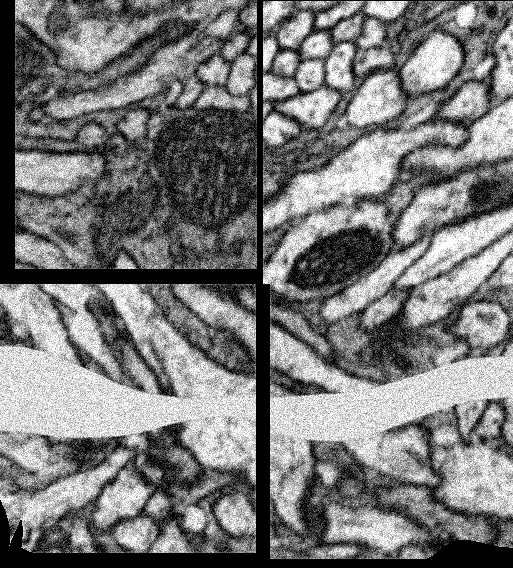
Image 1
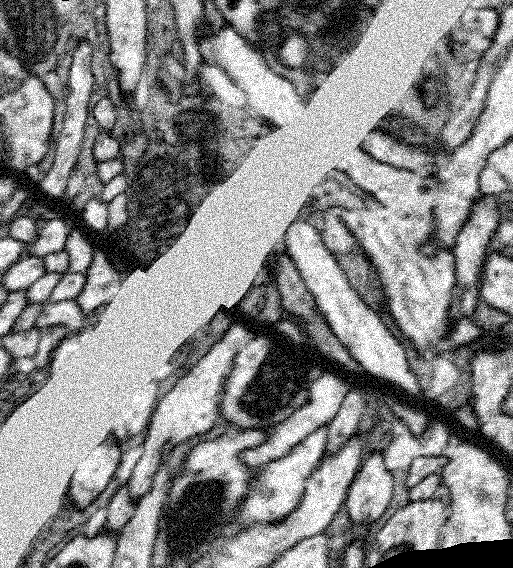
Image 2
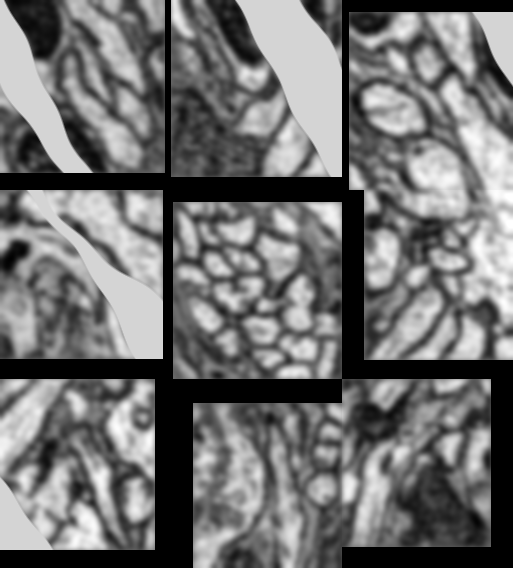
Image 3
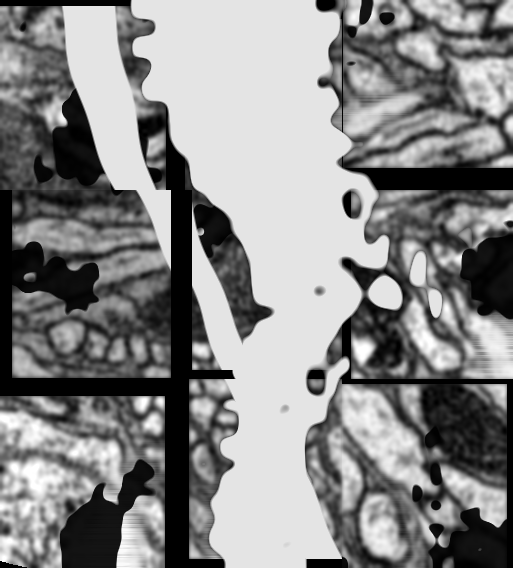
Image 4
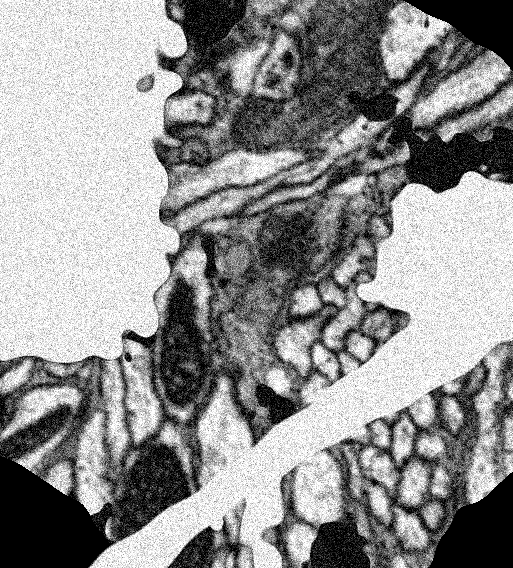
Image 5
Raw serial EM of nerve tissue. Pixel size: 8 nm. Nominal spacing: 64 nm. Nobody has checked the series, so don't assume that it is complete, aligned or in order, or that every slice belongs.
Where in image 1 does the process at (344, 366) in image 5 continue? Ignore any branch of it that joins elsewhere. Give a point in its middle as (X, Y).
(320, 44)

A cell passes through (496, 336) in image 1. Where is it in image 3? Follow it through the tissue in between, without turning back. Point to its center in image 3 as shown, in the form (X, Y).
(383, 241)

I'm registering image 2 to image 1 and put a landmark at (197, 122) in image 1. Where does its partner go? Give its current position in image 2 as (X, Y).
(134, 199)

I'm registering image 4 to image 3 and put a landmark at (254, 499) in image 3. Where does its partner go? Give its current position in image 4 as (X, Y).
(12, 426)

